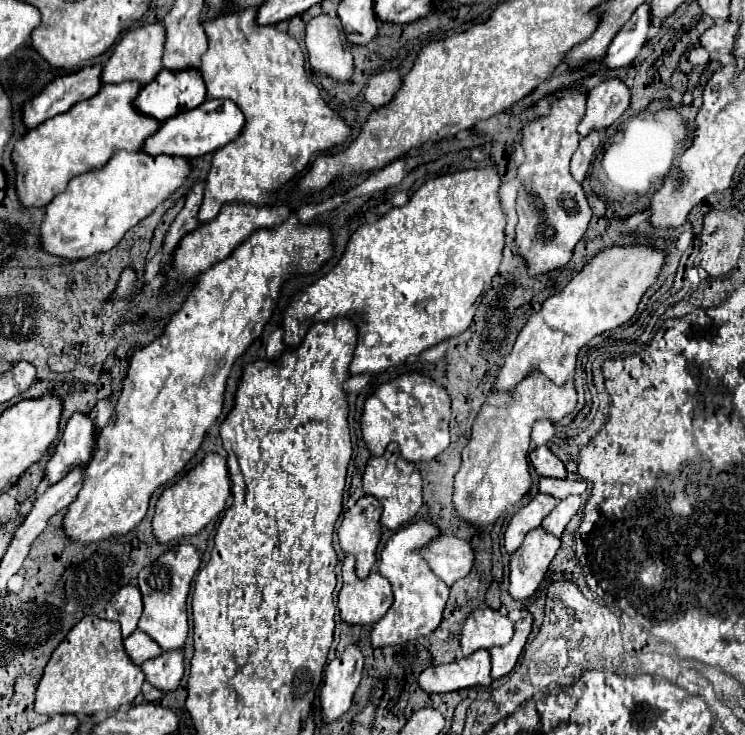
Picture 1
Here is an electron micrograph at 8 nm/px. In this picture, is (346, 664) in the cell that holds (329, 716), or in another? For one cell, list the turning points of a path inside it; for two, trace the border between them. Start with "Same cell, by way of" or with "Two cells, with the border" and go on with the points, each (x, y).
Same cell, by way of (330, 715)

